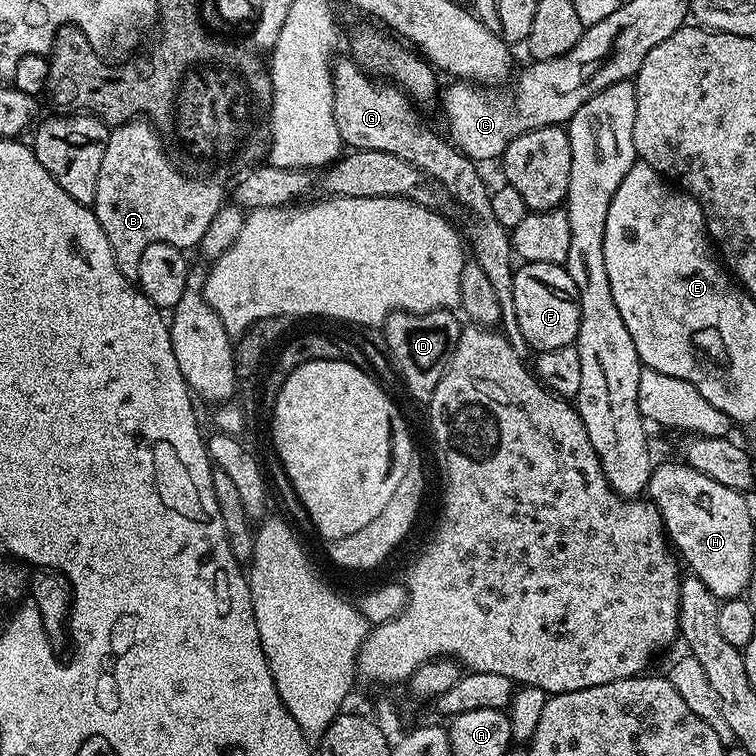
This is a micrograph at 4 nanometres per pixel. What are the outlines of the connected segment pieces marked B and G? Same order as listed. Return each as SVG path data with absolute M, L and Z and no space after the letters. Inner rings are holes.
M147 119L129 120L127 124L117 124L109 131L106 154L102 154L102 170L98 170L94 211L102 226L102 234L106 234L106 242L110 242L118 270L122 270L125 278L133 282L138 278L138 261L146 246L154 242L166 242L181 250L195 249L210 222L214 222L214 214L218 214L226 200L223 190L212 184L216 182L205 182L185 174L173 161L173 165L168 161L164 151L166 148L161 137Z
M351 58L337 59L332 70L334 82L334 122L338 122L338 134L341 141L349 149L365 152L385 152L394 154L419 172L423 172L432 180L436 180L453 201L456 200L473 216L476 221L466 232L466 244L470 249L471 259L482 266L500 303L500 328L514 354L522 357L529 355L528 343L519 329L517 315L514 309L514 253L509 229L503 228L494 218L492 198L489 185L484 185L480 177L477 161L471 160L459 152L451 140L435 136L421 122L415 110L408 108L409 97L399 88L388 82L377 82L364 69L357 66Z

